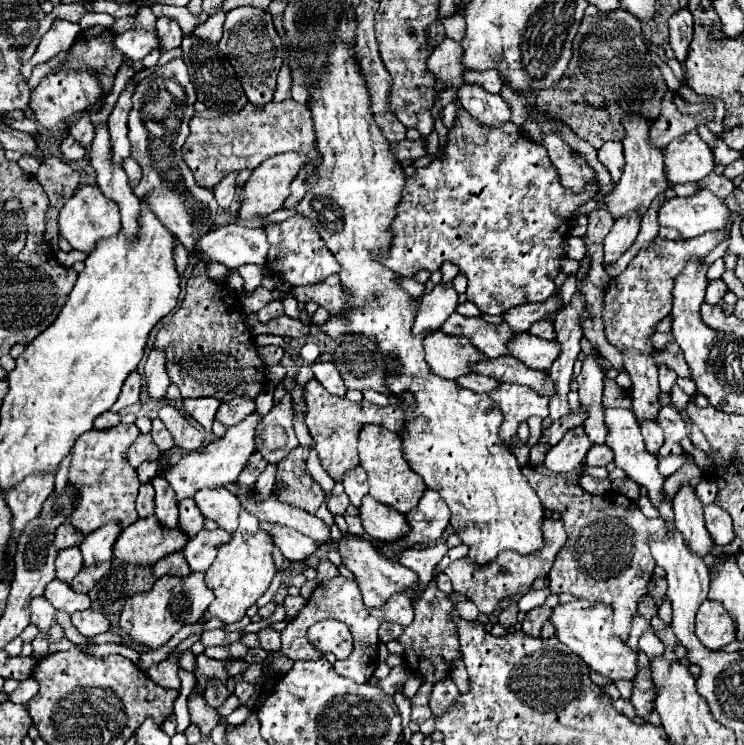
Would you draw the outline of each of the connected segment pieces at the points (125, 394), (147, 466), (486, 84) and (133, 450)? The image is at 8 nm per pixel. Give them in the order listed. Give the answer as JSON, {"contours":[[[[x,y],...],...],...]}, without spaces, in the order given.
{"contours":[[[[132,371],[132,373],[128,375],[128,379],[124,381],[124,385],[122,385],[122,391],[120,391],[118,401],[112,405],[112,411],[114,411],[114,413],[118,413],[122,407],[138,403],[140,385],[142,385],[142,377],[140,377],[136,371]]],[[[142,463],[138,467],[138,479],[140,479],[140,483],[150,481],[154,475],[158,475],[158,465],[156,463]]],[[[490,69],[484,72],[464,71],[462,73],[464,83],[477,83],[482,85],[490,93],[499,93],[504,81],[498,71]]],[[[138,435],[138,439],[128,449],[128,461],[130,461],[132,467],[138,467],[146,459],[158,461],[160,457],[162,457],[162,453],[156,449],[150,435]]]]}

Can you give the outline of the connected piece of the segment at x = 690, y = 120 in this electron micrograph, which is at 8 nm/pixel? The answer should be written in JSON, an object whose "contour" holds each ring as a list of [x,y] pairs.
{"contour":[[[666,91],[660,101],[660,115],[650,123],[648,141],[656,149],[664,149],[672,139],[696,129],[700,123],[712,121],[714,107],[710,105],[700,115],[682,115],[674,103],[674,91]]]}

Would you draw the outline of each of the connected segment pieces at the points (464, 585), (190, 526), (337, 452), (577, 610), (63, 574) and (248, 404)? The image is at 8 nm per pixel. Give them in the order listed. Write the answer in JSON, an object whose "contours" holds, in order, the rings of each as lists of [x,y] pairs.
{"contours":[[[[546,519],[544,521],[544,539],[546,539],[546,545],[538,553],[520,555],[520,553],[504,551],[504,553],[500,553],[500,557],[496,557],[496,561],[492,561],[490,565],[484,565],[484,567],[472,565],[468,559],[458,559],[458,561],[450,563],[444,573],[450,577],[454,591],[468,595],[476,603],[476,607],[480,609],[480,613],[490,615],[492,611],[498,609],[498,601],[502,601],[504,597],[514,595],[518,591],[526,593],[536,577],[546,577],[550,573],[556,553],[566,543],[566,531],[562,527],[562,521]]],[[[186,499],[180,503],[180,523],[178,527],[182,529],[182,533],[192,539],[202,527],[204,527],[204,517],[200,515],[194,499]]],[[[312,379],[308,383],[306,389],[306,405],[308,405],[308,413],[306,413],[306,425],[310,429],[310,435],[314,437],[314,449],[320,455],[320,463],[322,467],[330,473],[330,477],[334,481],[342,481],[344,473],[348,469],[354,469],[360,463],[358,455],[358,435],[360,429],[368,423],[372,425],[380,425],[386,427],[398,435],[404,435],[404,411],[400,409],[400,405],[396,401],[392,401],[386,407],[378,407],[372,405],[368,401],[362,403],[352,403],[346,397],[334,397],[330,395],[316,379]]],[[[576,599],[572,603],[558,603],[550,617],[548,623],[554,627],[554,635],[570,647],[576,655],[584,659],[584,663],[594,669],[600,675],[606,675],[608,679],[634,679],[636,677],[636,651],[630,651],[624,641],[620,641],[616,635],[608,631],[608,619],[612,615],[612,607],[604,603],[592,603],[592,601],[582,601]]],[[[68,547],[64,551],[58,551],[56,557],[56,577],[64,583],[70,583],[74,575],[82,569],[82,553],[78,547]]],[[[236,397],[236,399],[220,405],[220,409],[216,411],[216,421],[220,421],[224,427],[232,427],[232,425],[238,425],[240,421],[244,421],[254,409],[256,409],[256,403],[252,399]]]]}

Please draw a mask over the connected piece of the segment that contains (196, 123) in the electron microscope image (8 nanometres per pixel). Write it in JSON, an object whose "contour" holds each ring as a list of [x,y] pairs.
{"contour":[[[286,99],[282,103],[268,103],[262,107],[246,103],[244,109],[236,113],[218,113],[214,109],[194,113],[190,121],[190,135],[184,143],[182,153],[188,169],[194,173],[196,183],[206,189],[212,189],[228,173],[254,169],[264,159],[274,157],[278,153],[288,151],[304,153],[306,155],[304,169],[300,169],[296,181],[292,181],[290,197],[288,201],[284,201],[284,209],[292,209],[298,205],[300,197],[304,197],[304,191],[308,191],[308,177],[312,177],[316,165],[320,163],[320,153],[316,151],[314,141],[316,137],[310,109],[306,105],[296,103],[294,99]]]}

